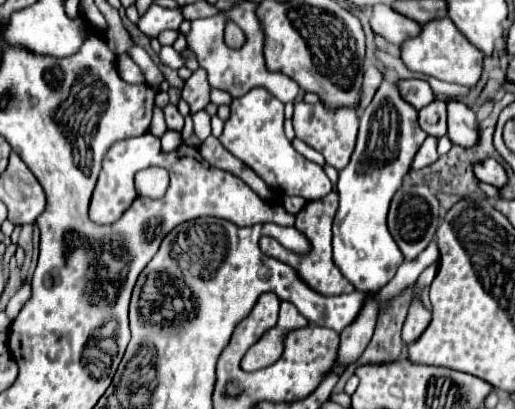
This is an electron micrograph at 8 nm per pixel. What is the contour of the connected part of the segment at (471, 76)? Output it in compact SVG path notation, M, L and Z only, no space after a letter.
M449 17L429 21L421 27L423 29L417 37L413 37L401 45L401 61L405 63L405 67L415 73L431 75L445 83L473 87L481 77L483 53L467 41L467 37L453 25L453 21Z

